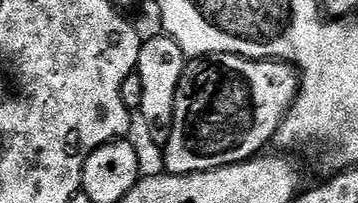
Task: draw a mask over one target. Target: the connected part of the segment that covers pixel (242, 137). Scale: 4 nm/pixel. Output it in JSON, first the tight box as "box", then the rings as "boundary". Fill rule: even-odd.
{"box":[163,56,301,176],"boundary":[[[212,56],[210,58],[195,58],[188,63],[183,69],[183,77],[177,86],[177,94],[175,95],[175,110],[171,119],[171,127],[166,133],[167,149],[163,152],[163,160],[167,163],[166,171],[172,176],[188,176],[189,174],[197,174],[198,172],[208,172],[209,170],[217,170],[225,166],[233,166],[240,164],[246,160],[250,160],[262,153],[263,148],[272,139],[276,139],[279,127],[283,125],[283,121],[287,119],[291,108],[295,104],[295,99],[299,96],[299,80],[301,81],[301,73],[294,64],[280,62],[277,60],[249,60],[245,56]]]}

